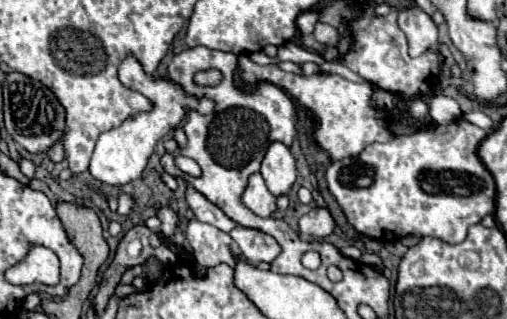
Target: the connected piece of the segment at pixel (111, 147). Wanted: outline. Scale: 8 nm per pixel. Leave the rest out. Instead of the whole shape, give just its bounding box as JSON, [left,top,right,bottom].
[90,55,214,185]

